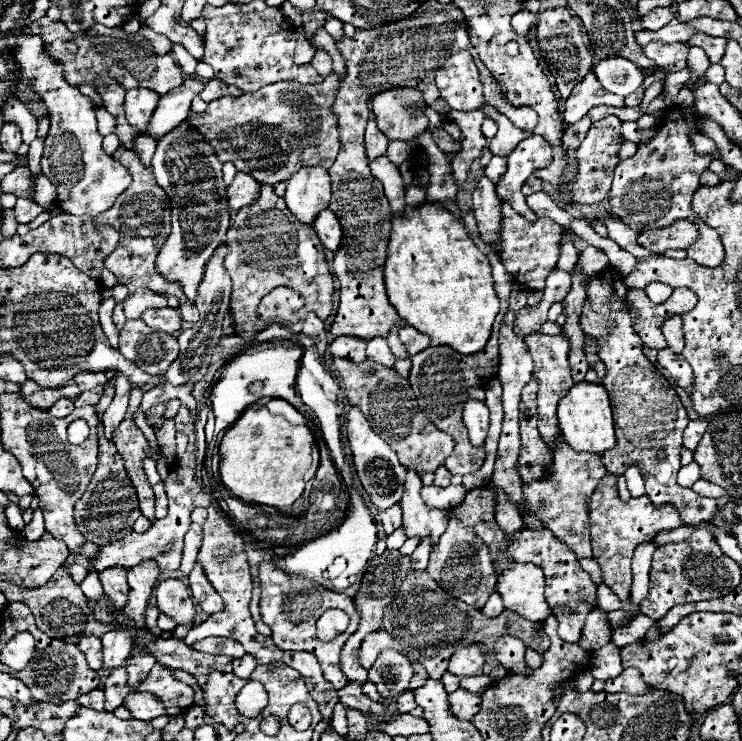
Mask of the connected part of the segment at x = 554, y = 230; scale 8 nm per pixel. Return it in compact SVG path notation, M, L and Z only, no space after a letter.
M503 202L501 214L503 214L503 222L501 222L503 250L499 256L501 256L507 272L511 272L519 284L527 286L527 290L543 290L549 272L555 268L555 264L559 260L559 246L561 246L565 228L555 224L549 218L539 218L535 224L531 224L523 216L519 216L507 202Z

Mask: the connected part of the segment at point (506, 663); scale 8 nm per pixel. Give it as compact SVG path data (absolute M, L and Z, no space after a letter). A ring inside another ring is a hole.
M501 636L495 642L495 658L507 672L523 672L529 676L533 670L525 664L525 644L513 636Z

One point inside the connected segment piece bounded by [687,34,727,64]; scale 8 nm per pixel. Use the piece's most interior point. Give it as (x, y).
(714, 47)

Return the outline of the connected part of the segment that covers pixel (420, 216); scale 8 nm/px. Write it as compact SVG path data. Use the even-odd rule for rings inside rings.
M437 202L421 206L405 206L401 214L393 214L391 236L385 260L385 290L397 314L419 332L431 338L433 346L451 346L461 354L481 352L491 336L493 320L499 312L499 298L493 290L489 258L473 244L461 220Z

